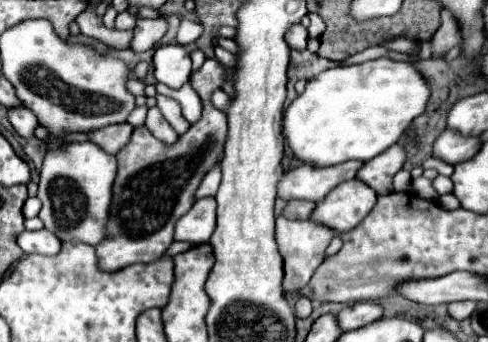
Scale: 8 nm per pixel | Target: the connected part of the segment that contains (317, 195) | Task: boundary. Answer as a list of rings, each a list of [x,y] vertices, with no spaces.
[[[345,161],[333,167],[311,167],[311,165],[293,167],[277,183],[277,195],[285,201],[291,199],[321,201],[339,183],[353,179],[359,167],[361,161]]]

